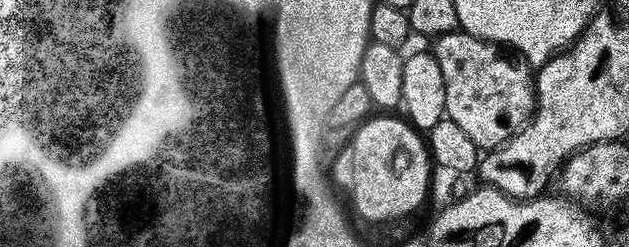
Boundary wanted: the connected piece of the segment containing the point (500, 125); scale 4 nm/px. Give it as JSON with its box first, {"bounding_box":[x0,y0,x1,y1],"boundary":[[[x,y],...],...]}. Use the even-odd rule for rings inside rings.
{"bounding_box":[432,31,536,151],"boundary":[[[465,31],[445,33],[433,38],[432,52],[436,63],[440,63],[440,75],[444,75],[444,103],[446,117],[468,134],[468,139],[476,143],[479,150],[489,151],[503,145],[510,137],[515,137],[534,115],[536,94],[535,74],[525,60],[513,61],[505,57],[503,50],[493,41],[483,41]]]}

